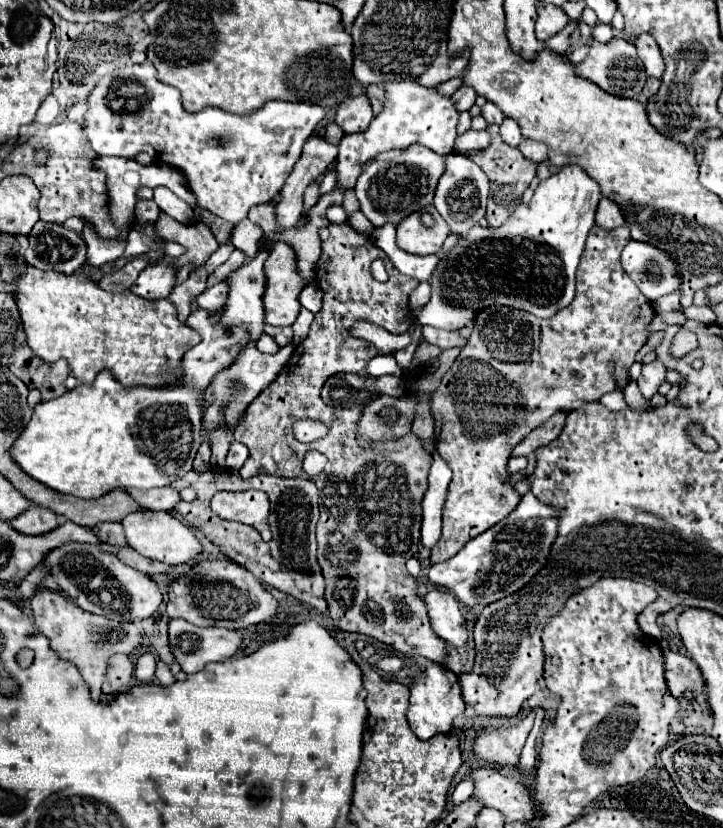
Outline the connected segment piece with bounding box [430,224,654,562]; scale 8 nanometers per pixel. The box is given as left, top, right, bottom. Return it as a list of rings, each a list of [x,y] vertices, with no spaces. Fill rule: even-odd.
[[[624,224],[614,230],[602,230],[594,226],[588,234],[586,248],[576,272],[576,296],[572,304],[560,310],[552,320],[536,320],[534,326],[526,324],[524,330],[512,328],[508,324],[496,324],[484,320],[480,314],[474,320],[472,334],[468,338],[466,348],[454,360],[448,374],[442,378],[440,388],[434,392],[430,402],[434,416],[434,432],[436,432],[436,448],[440,456],[452,468],[452,482],[448,488],[448,498],[442,510],[442,536],[432,548],[432,562],[450,560],[460,552],[460,548],[486,532],[500,520],[504,520],[520,502],[520,494],[508,482],[508,460],[512,456],[514,446],[536,426],[546,422],[557,411],[566,413],[576,410],[584,402],[594,402],[602,394],[624,388],[626,372],[634,362],[636,352],[644,346],[648,336],[648,324],[654,318],[652,304],[640,294],[636,284],[624,274],[620,264],[620,252],[630,242],[630,226]],[[544,324],[548,326],[550,340],[542,340]]]

